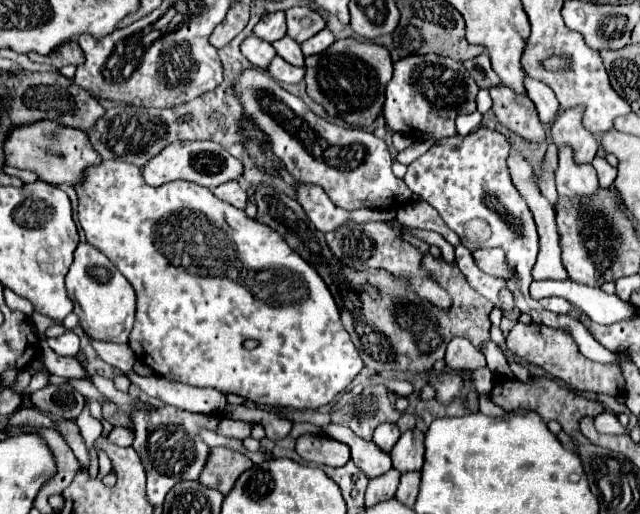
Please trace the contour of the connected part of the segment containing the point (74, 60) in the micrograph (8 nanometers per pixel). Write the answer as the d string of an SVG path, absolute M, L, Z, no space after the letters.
M76 38L70 40L70 42L64 42L62 46L54 48L48 56L40 56L40 54L30 54L30 58L34 62L44 62L44 64L52 64L56 68L62 68L62 66L68 66L68 64L82 64L84 62L84 54L82 54L82 48L78 46Z

